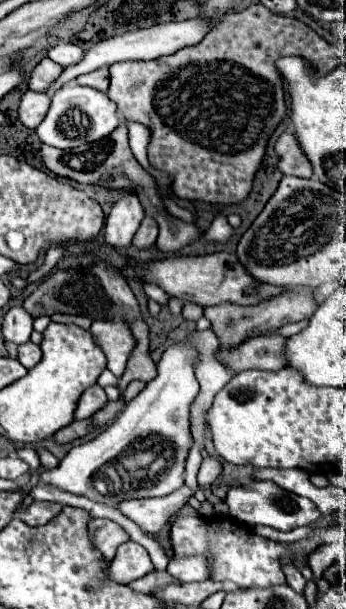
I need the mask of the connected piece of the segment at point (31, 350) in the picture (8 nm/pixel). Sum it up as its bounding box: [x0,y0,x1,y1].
[17,341,41,369]

